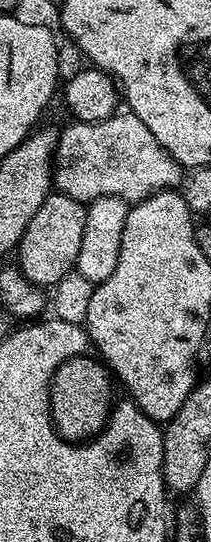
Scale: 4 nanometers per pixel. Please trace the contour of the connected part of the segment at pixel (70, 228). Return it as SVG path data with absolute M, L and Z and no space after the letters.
M50 191L39 211L35 211L31 223L27 223L27 231L23 231L21 242L17 244L16 268L32 285L56 287L77 268L79 246L83 243L83 223L87 223L86 202L71 199L71 195L60 191Z

